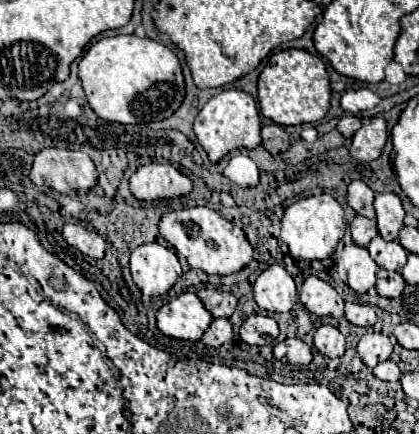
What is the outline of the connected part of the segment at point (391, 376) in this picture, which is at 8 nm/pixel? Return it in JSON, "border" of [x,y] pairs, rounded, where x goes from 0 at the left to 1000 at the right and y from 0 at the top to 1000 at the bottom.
{"border":[[[919,829],[909,839],[900,839],[890,848],[890,862],[905,871],[905,876],[919,876],[919,880],[947,880],[957,871],[957,853],[947,848],[947,839],[938,829]]]}

